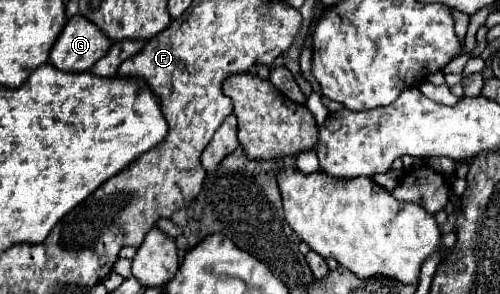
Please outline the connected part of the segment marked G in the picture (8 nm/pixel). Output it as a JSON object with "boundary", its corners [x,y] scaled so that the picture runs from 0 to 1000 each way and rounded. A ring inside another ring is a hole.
{"boundary":[[[168,54],[136,61],[96,211],[128,245],[176,245],[220,163],[220,136]]]}

